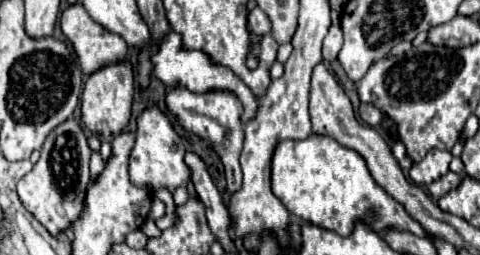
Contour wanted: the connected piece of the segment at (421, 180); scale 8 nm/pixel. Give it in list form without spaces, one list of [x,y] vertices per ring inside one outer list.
[[[431,150],[421,162],[413,164],[409,176],[417,186],[427,186],[449,172],[451,158],[453,156],[447,150]]]

